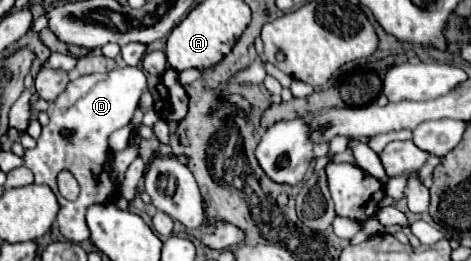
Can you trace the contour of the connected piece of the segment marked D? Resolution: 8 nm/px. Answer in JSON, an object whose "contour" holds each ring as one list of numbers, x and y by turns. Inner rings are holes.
{"contour":[[115,68,107,74,89,74,81,76,67,84,65,92,49,108,49,124,43,126,43,132,33,150,25,150,25,166,35,174,35,184,47,184,57,200,57,228,71,242,83,242,89,238,89,228,85,228,85,212,91,204,115,202,119,192,117,184,111,178,111,150,107,138,113,130,129,124,133,112,137,110,139,96,147,88,145,72,139,68],[69,130,71,136,63,136,61,132],[67,168,79,182,81,194,77,200,69,202,61,198,57,190,57,174]]}

